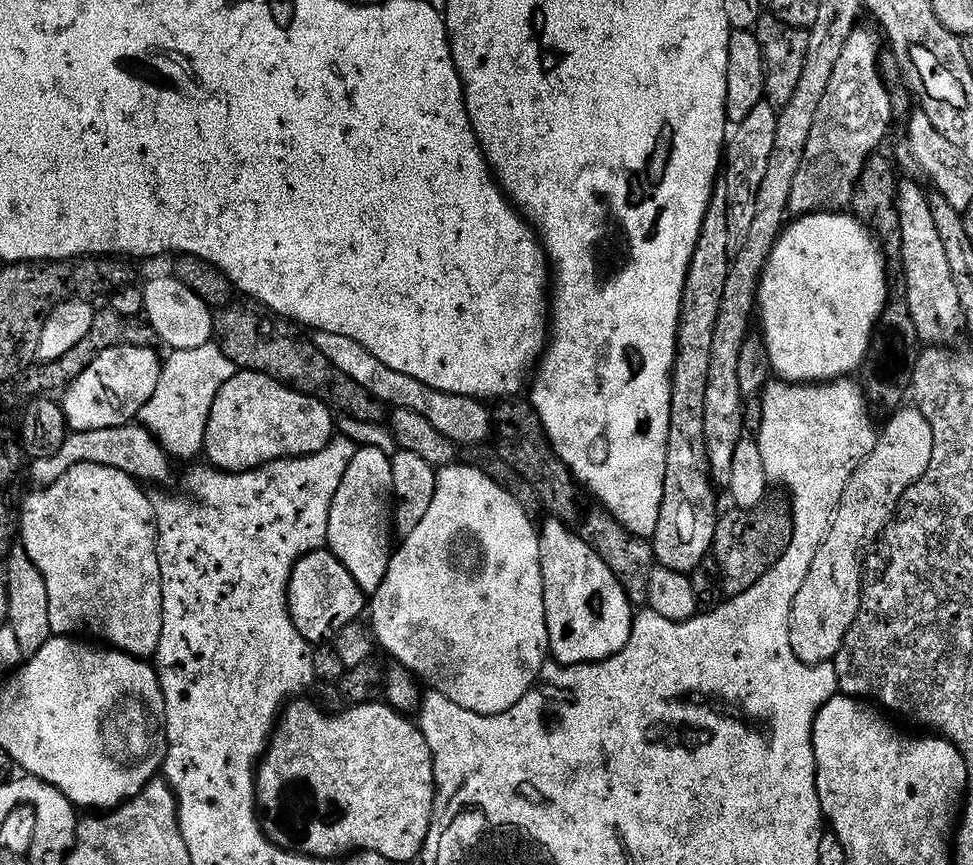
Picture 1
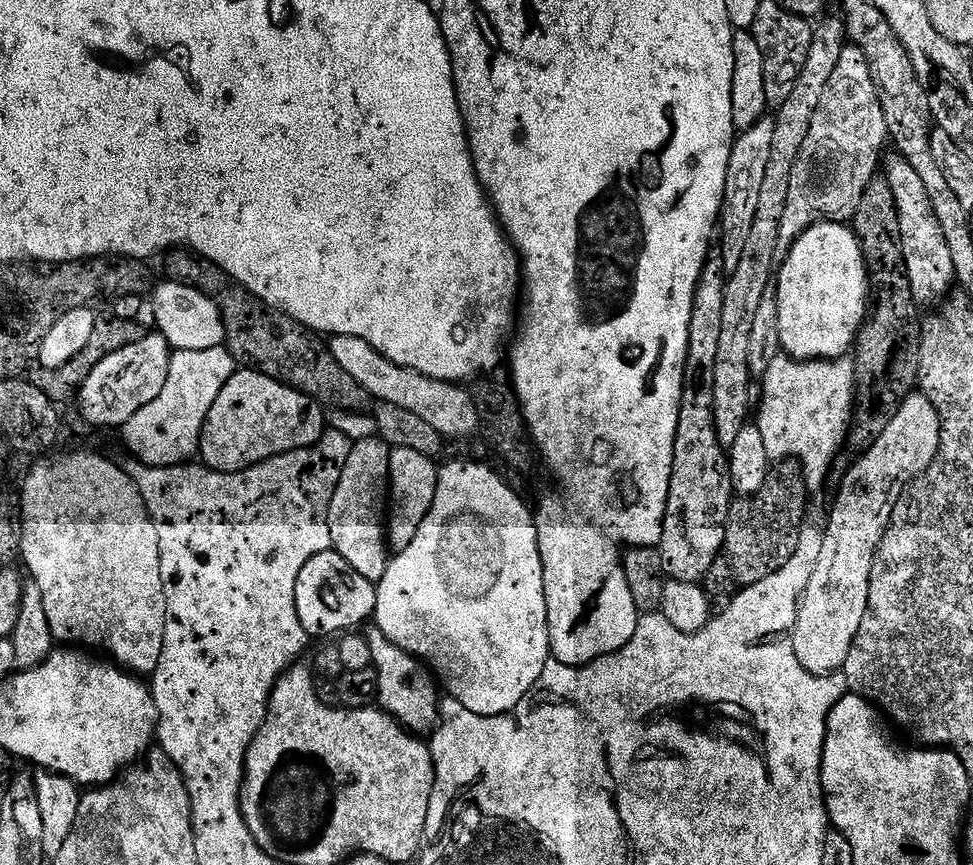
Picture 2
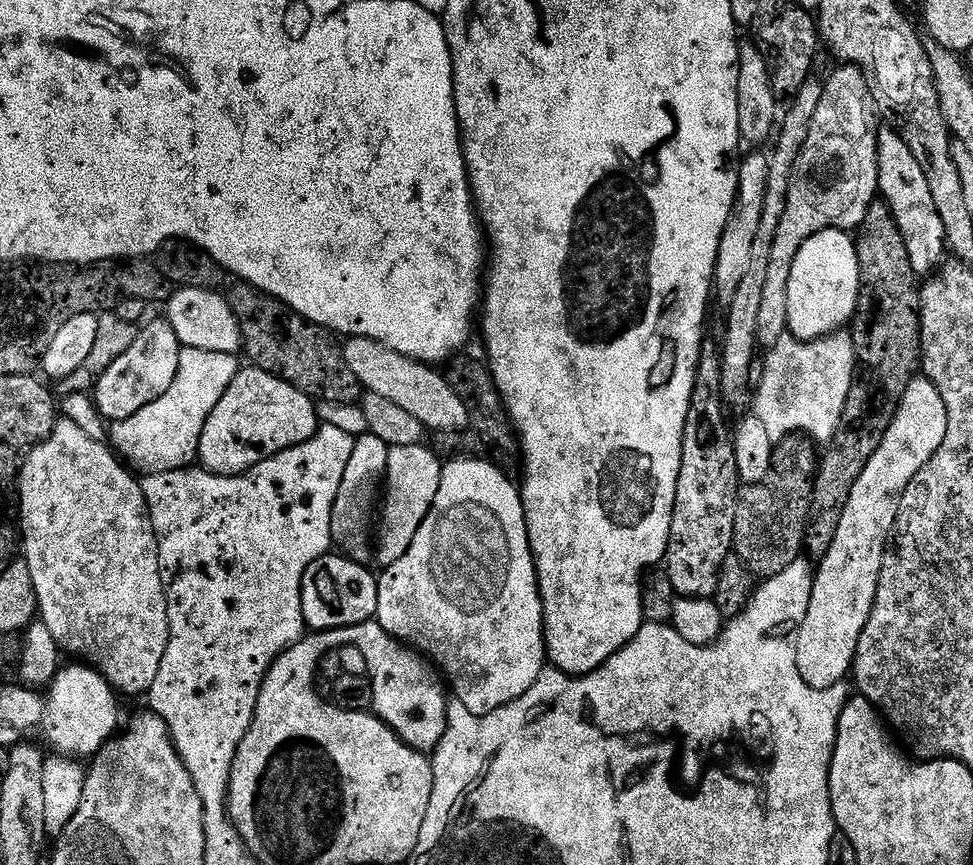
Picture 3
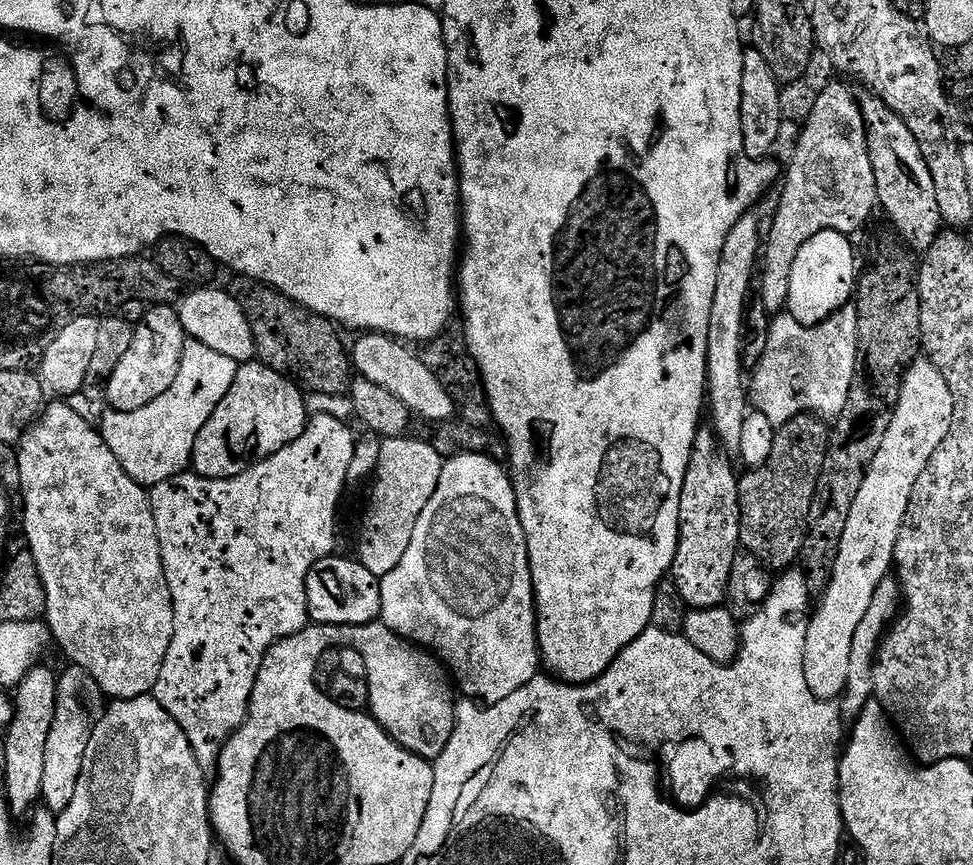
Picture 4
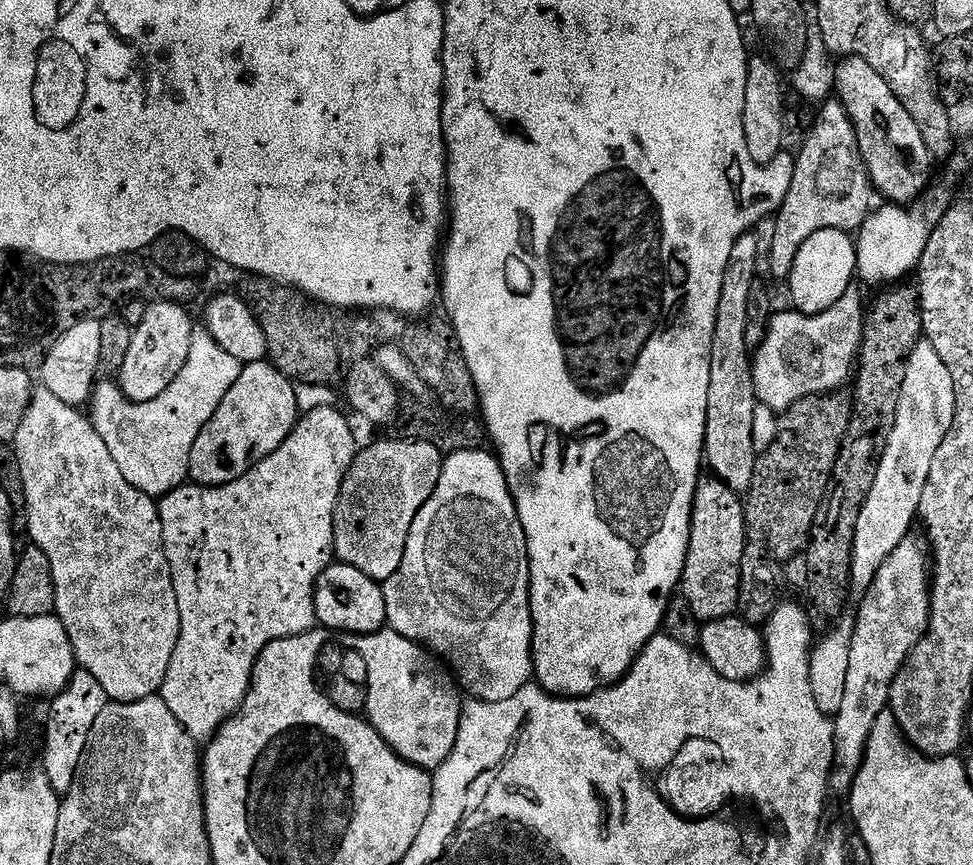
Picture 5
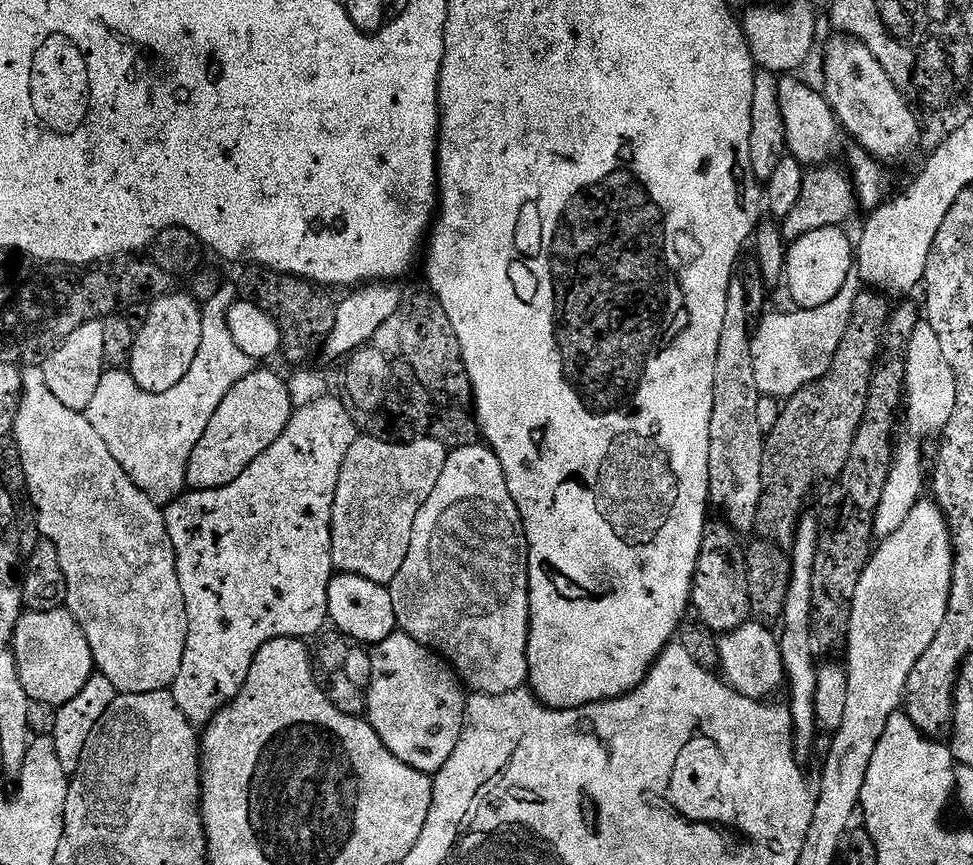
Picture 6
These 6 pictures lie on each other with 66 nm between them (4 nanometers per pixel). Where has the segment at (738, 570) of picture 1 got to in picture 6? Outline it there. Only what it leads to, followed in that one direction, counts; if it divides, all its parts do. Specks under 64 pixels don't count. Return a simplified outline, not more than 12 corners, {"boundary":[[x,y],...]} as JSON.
{"boundary":[[860,291],[830,370],[787,397],[755,531],[791,549],[839,476],[882,356],[887,295]]}

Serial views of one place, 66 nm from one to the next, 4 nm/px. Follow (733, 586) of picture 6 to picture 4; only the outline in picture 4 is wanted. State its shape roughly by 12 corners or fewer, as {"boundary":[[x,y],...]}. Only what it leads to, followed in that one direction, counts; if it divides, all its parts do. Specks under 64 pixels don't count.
{"boundary":[[711,427],[694,438],[670,573],[692,610],[727,601],[740,482]]}

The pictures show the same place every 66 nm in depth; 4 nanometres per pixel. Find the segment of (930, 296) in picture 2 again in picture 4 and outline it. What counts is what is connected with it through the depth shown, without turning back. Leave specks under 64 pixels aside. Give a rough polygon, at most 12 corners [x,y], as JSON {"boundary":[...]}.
{"boundary":[[859,97],[879,207],[923,254],[942,221],[930,166],[886,102]]}

